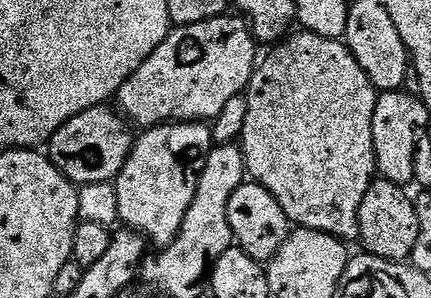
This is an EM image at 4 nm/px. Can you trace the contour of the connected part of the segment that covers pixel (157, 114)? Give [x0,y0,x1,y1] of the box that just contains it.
[119,16,257,127]

